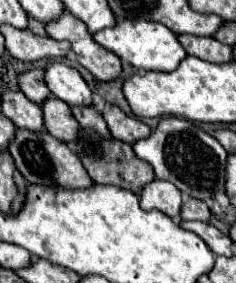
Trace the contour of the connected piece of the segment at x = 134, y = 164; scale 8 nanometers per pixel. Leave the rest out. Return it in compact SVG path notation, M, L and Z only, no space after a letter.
M81 129L81 135L79 135L79 139L75 143L71 143L71 149L81 159L83 167L89 173L89 177L99 185L115 185L115 187L121 187L121 189L127 189L127 191L133 191L135 195L139 195L139 191L143 191L145 183L151 183L155 179L153 169L149 167L149 163L141 161L135 155L131 145L121 143L117 139L105 141L105 139L101 139L101 135Z

